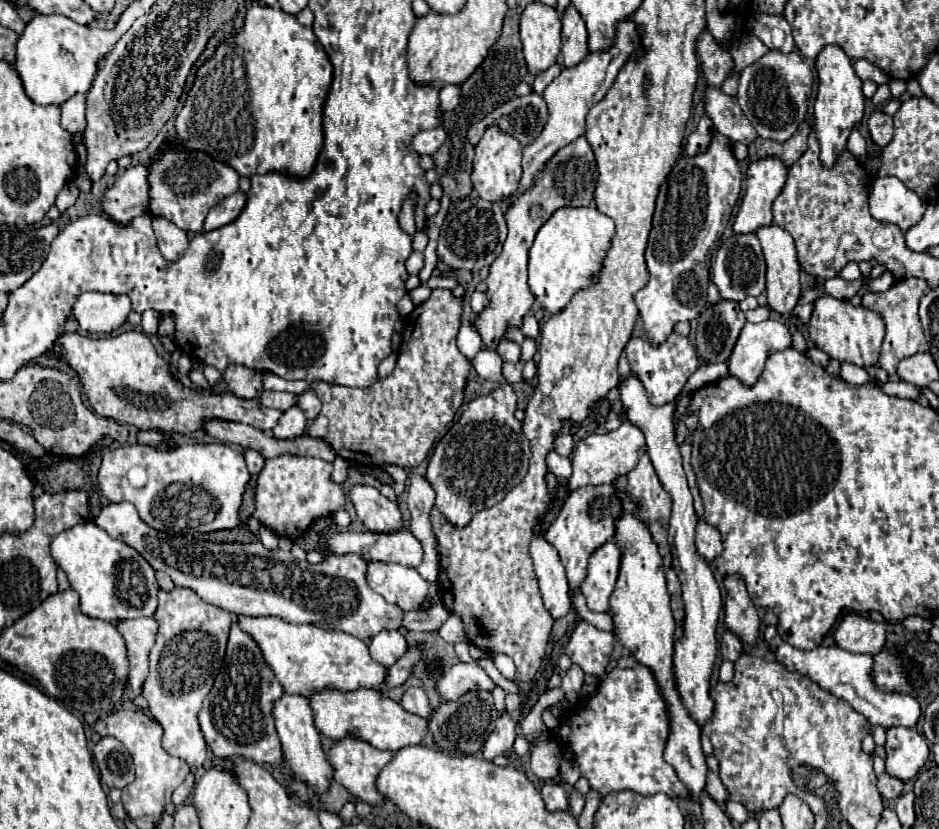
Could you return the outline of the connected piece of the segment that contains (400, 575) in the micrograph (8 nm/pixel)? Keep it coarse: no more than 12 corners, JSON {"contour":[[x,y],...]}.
{"contour":[[373,562],[369,586],[405,612],[439,602],[415,568]]}

